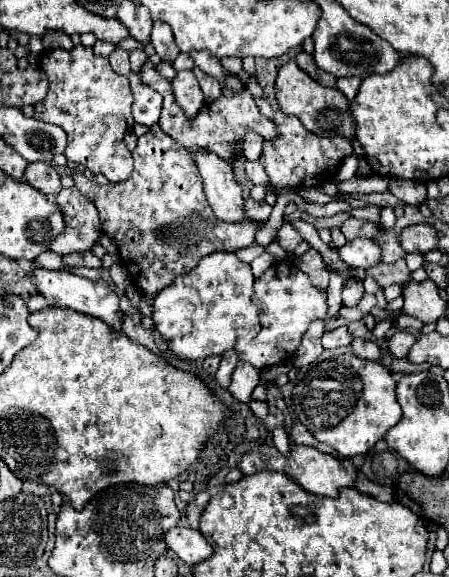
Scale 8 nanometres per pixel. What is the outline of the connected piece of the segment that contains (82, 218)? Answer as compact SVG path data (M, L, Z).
M71 187L59 191L57 205L65 217L67 231L51 243L51 249L59 255L91 249L101 235L99 215L91 199L87 199L75 187Z

